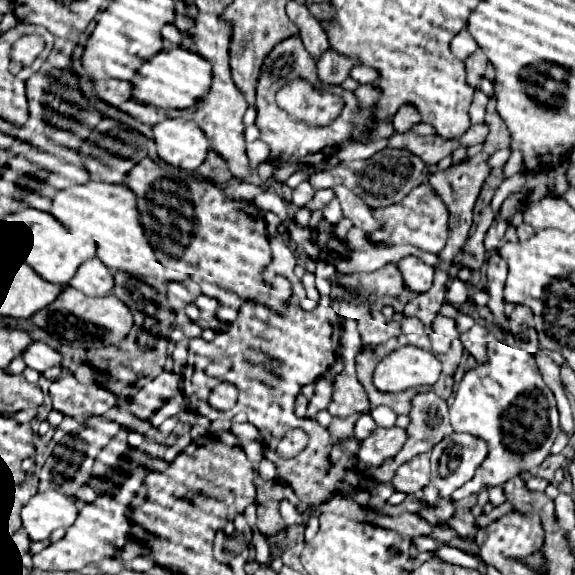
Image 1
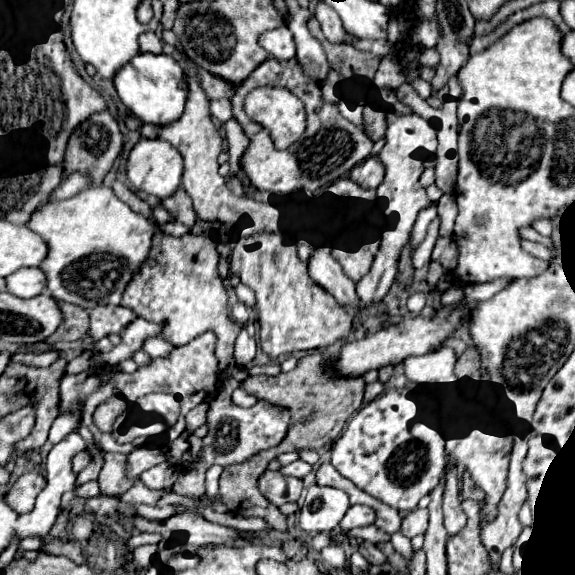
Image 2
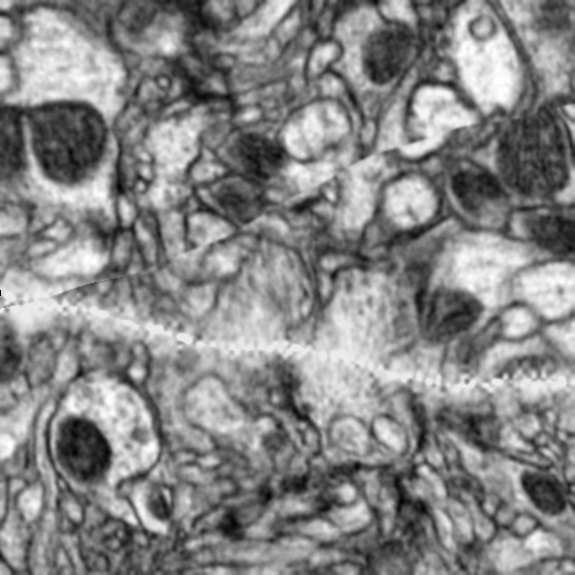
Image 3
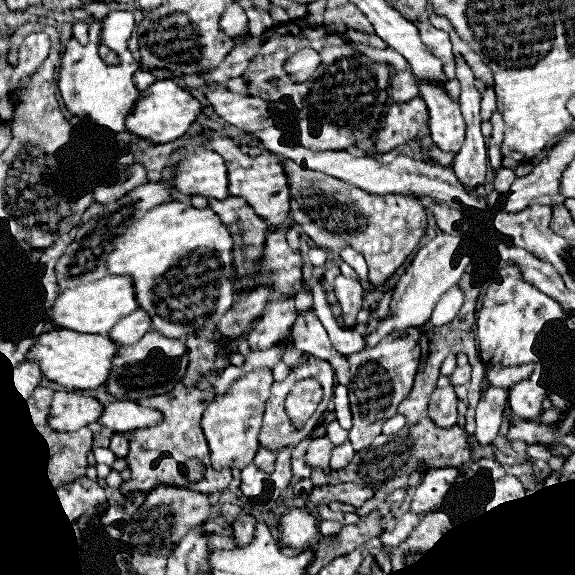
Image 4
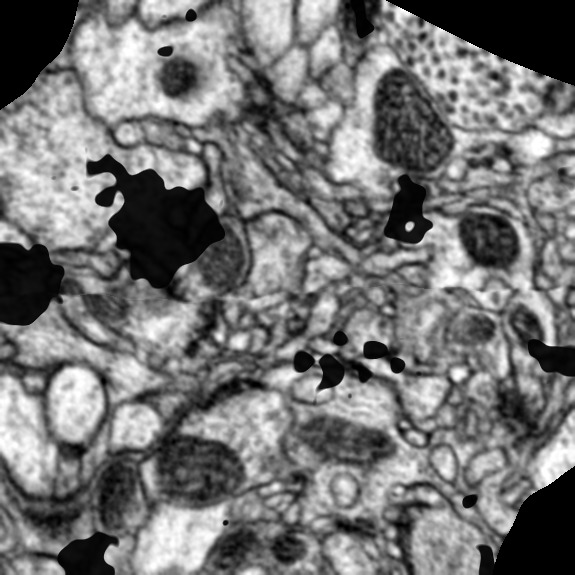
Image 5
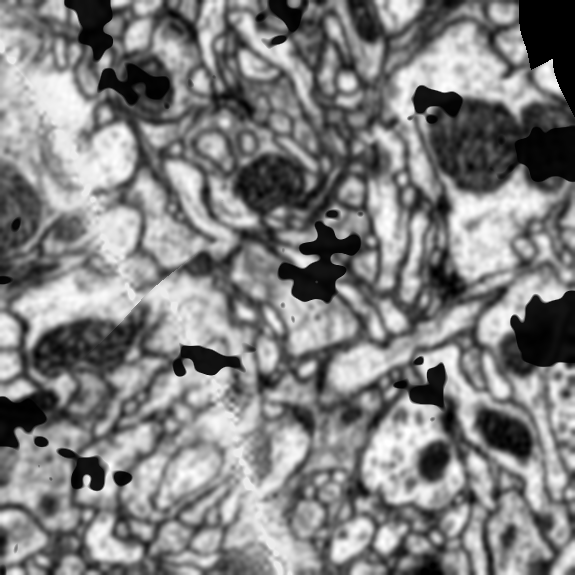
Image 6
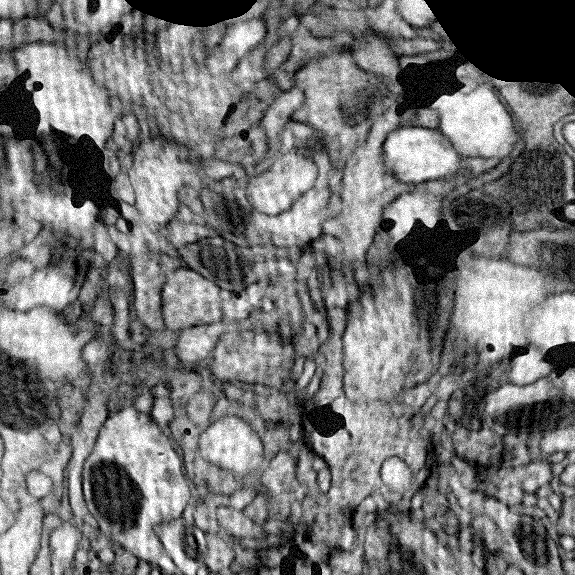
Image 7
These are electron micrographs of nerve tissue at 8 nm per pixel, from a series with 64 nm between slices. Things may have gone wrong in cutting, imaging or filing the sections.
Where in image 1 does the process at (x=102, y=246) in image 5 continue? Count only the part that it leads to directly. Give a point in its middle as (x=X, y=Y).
(x=365, y=74)

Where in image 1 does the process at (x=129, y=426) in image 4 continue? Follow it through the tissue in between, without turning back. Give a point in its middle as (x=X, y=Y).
(x=41, y=356)

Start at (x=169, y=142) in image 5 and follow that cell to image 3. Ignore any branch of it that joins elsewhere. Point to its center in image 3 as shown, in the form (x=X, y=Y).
(x=148, y=93)

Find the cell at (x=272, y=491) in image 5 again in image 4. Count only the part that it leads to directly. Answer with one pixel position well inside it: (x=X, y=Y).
(x=275, y=326)

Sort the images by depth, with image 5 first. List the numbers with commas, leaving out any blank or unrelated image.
5, 1, 7, 3, 2, 6, 4

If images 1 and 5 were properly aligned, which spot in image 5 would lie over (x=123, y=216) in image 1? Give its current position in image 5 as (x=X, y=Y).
(x=181, y=510)

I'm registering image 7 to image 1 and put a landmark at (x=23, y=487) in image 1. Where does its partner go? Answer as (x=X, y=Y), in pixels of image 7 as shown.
(x=574, y=564)

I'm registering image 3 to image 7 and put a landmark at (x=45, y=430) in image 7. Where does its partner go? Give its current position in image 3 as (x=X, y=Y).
(x=15, y=385)

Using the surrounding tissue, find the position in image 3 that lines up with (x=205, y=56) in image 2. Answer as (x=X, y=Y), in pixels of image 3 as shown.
(x=387, y=74)

